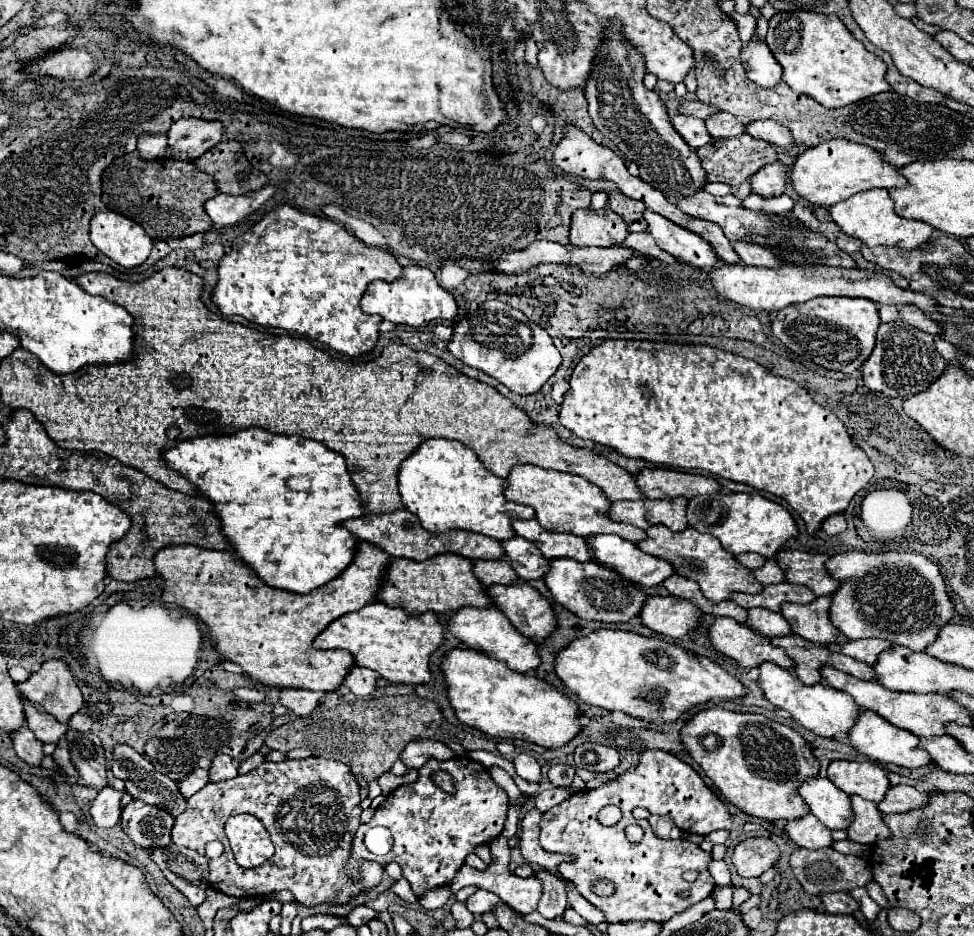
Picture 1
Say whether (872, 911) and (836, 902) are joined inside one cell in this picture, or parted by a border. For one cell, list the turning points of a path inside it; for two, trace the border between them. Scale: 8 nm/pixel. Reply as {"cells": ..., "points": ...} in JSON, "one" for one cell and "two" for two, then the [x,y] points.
{"cells":"two","points":[[849,892],[849,894],[853,898],[856,898],[856,901],[860,902],[860,910]]}

